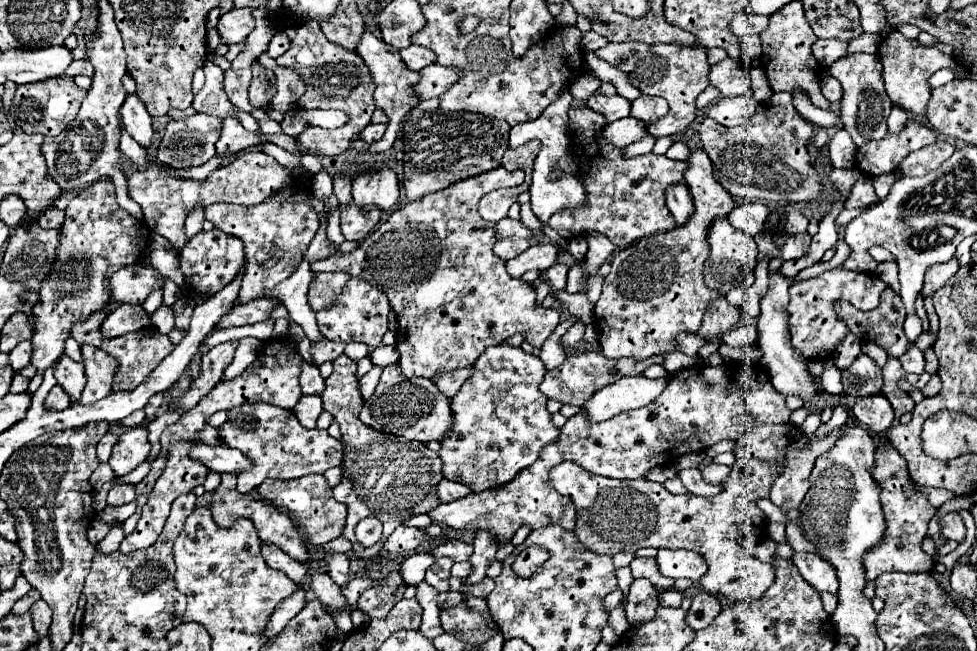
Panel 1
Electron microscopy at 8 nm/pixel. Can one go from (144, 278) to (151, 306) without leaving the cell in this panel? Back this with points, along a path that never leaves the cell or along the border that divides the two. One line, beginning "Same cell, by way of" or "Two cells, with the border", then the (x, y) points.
Two cells, with the border (143, 302), (148, 298), (148, 295), (152, 292), (152, 289), (157, 285), (157, 276)

